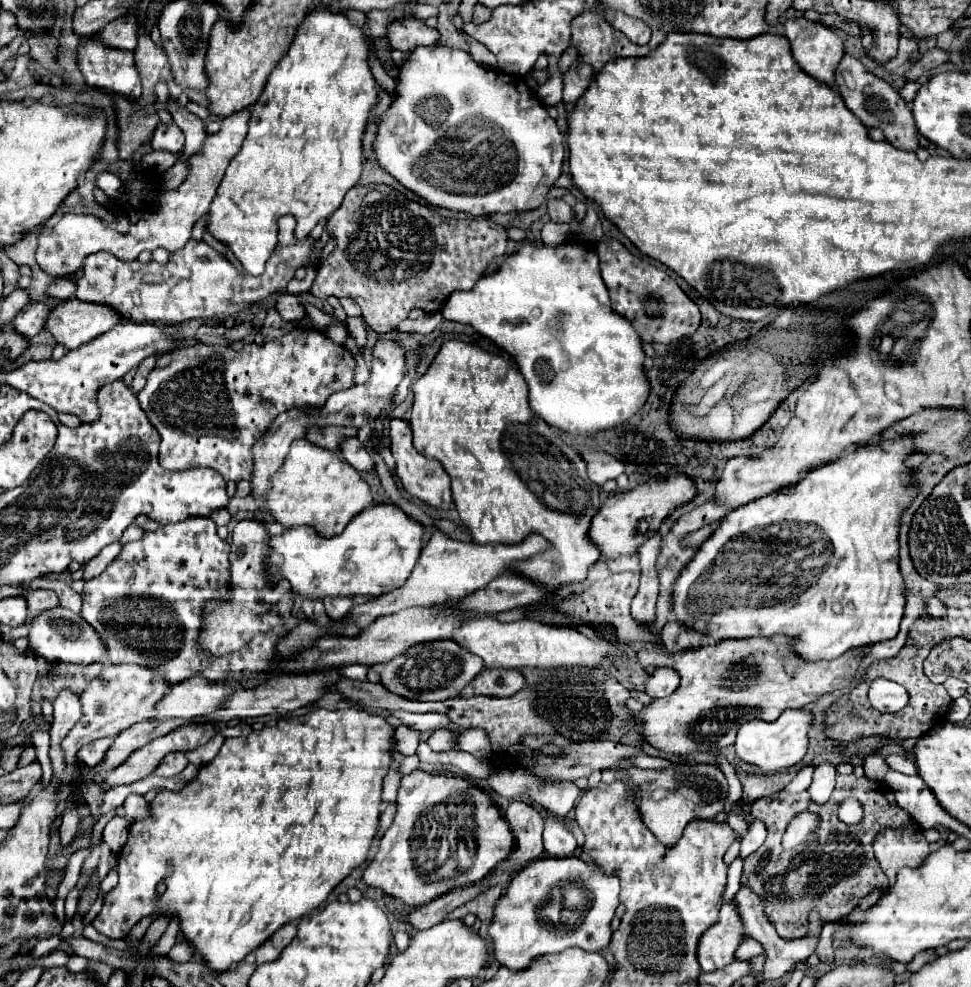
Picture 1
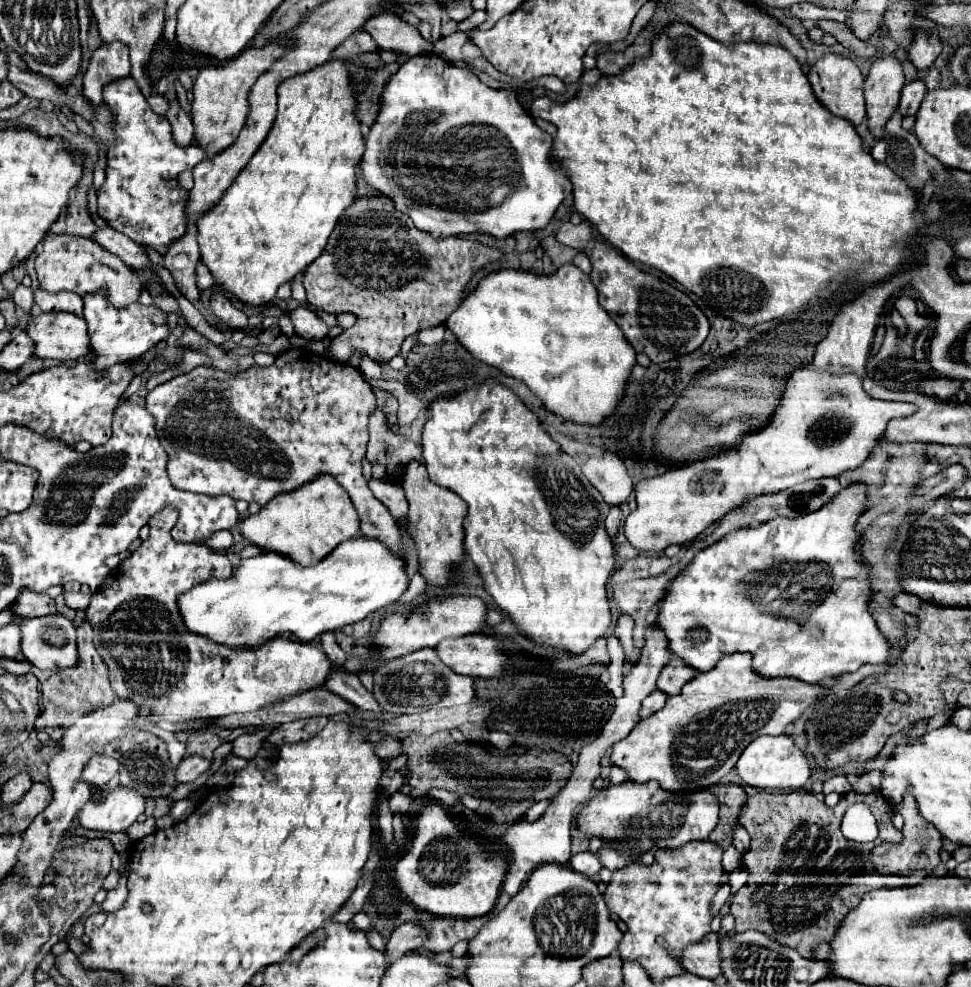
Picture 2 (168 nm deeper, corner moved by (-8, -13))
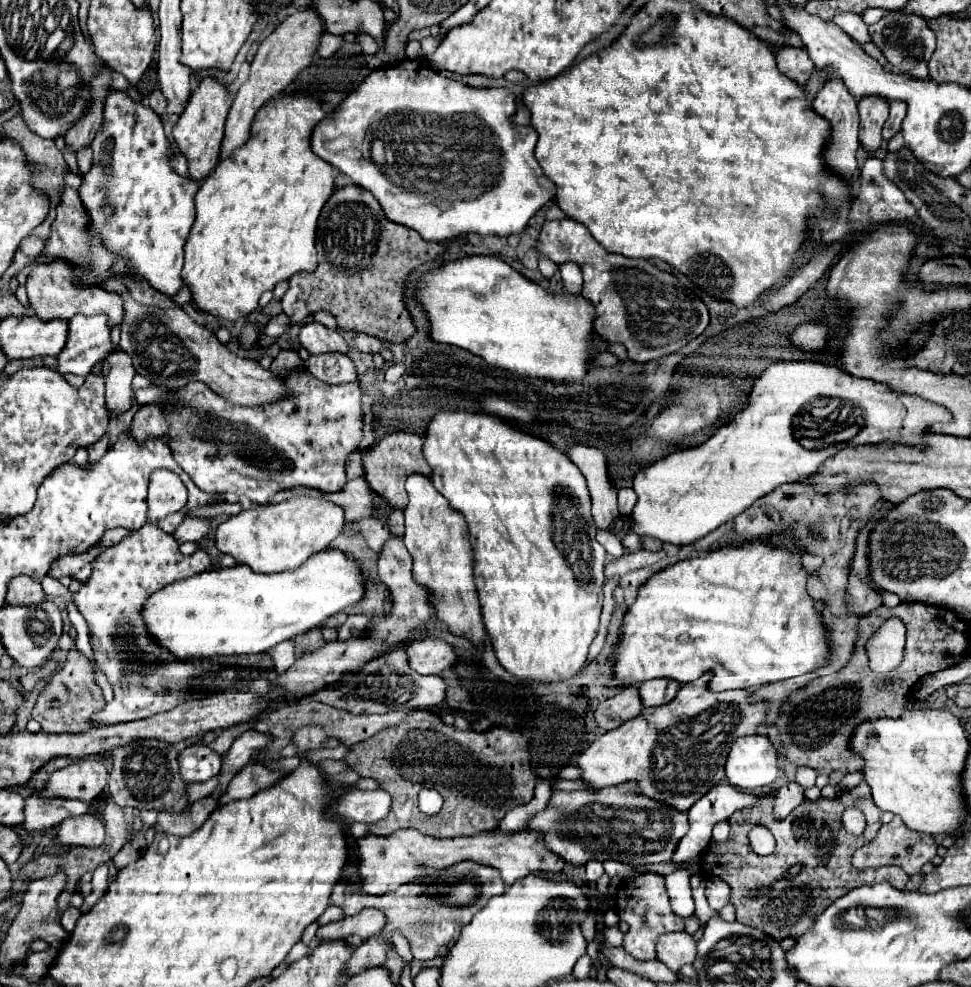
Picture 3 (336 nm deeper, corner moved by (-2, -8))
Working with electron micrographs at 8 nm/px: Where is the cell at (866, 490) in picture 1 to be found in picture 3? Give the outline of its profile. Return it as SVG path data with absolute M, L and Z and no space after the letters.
M772 536L772 540L756 544L722 546L706 556L688 558L656 572L638 590L634 604L626 612L624 640L614 664L616 680L610 684L632 686L652 678L672 678L688 684L710 670L714 676L708 686L714 692L732 688L756 690L762 684L788 680L826 666L832 646L828 644L828 632L824 632L820 608L816 608L816 600L806 590L812 570L802 566L804 554L796 552L792 536L780 536L780 540Z

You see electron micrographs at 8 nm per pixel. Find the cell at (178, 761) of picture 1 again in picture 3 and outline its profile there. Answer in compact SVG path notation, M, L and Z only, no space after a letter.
M190 744L178 754L178 764L184 782L204 782L220 772L220 754L206 744Z

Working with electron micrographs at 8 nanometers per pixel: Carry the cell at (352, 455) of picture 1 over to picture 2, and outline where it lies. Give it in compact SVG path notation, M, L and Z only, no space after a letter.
M370 479L368 487L374 493L374 497L386 505L386 509L390 511L390 515L394 519L406 517L406 513L408 513L408 501L406 501L406 495L404 495L402 487L394 485L394 483L378 481L378 479Z

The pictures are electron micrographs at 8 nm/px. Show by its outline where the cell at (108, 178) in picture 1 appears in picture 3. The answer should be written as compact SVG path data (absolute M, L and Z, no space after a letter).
M84 146L76 152L76 158L78 158L78 168L80 168L80 174L86 174L92 166L92 150L90 146Z

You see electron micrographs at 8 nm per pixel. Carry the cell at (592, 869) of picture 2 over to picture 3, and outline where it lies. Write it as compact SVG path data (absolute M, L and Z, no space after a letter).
M590 860L590 864L586 864L584 868L586 868L586 878L588 878L588 882L596 882L596 880L604 874L604 866L602 866L602 862L598 862L598 860Z

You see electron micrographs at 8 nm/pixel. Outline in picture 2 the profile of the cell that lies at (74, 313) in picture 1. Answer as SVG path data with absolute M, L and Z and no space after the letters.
M38 313L26 325L34 341L34 355L40 359L78 361L90 353L86 321L74 313Z

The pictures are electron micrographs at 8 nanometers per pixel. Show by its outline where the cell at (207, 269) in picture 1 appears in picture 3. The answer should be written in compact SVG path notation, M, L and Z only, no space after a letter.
M76 314L70 320L68 344L58 356L58 372L86 376L92 368L102 362L112 350L108 316L80 316Z

